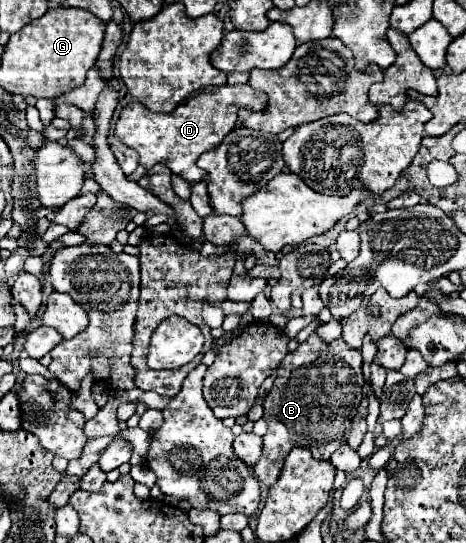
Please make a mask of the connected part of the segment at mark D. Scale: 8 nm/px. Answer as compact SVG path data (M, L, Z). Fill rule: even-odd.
M248 83L203 89L179 104L171 114L153 114L143 104L127 104L115 124L115 136L119 136L123 144L139 154L141 166L151 168L157 162L163 162L173 174L179 174L193 184L205 176L205 170L197 168L197 158L203 152L215 148L223 136L235 128L238 110L265 110L265 104L267 94L255 92Z

